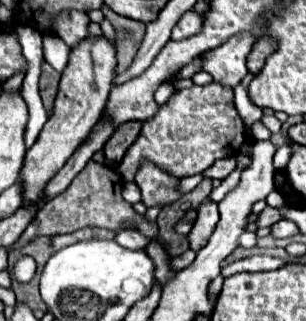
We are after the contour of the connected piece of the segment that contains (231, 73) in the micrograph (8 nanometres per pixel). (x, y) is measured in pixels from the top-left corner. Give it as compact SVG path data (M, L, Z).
M258 31L258 35L234 35L220 47L206 51L204 53L204 65L202 69L208 71L214 81L226 85L226 87L236 87L244 75L248 73L246 59L252 49L252 45L262 37L264 33Z

